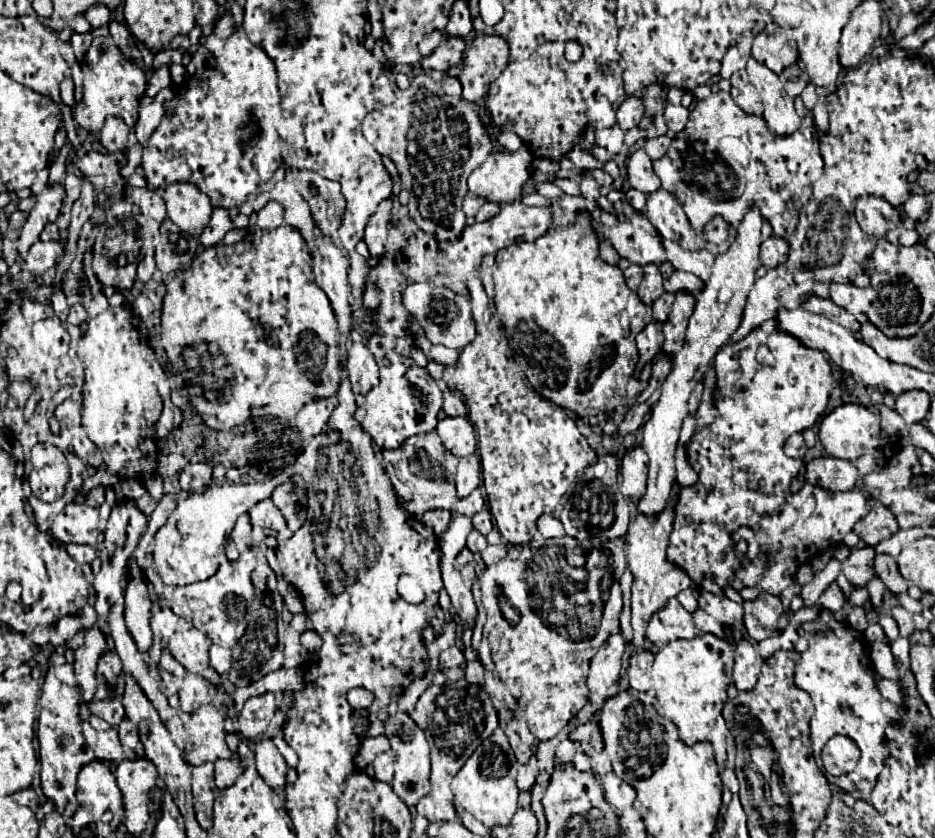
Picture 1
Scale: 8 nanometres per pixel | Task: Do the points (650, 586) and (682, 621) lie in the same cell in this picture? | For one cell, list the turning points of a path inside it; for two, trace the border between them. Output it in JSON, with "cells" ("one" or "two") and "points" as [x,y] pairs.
{"cells":"two","points":[[647,626],[650,619],[659,610],[662,610],[667,605],[667,602],[676,598]]}

